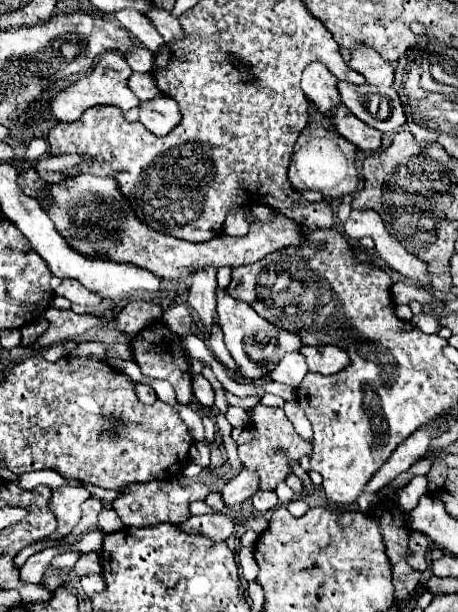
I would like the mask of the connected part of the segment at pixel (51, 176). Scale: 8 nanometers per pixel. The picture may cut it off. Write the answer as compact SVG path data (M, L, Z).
M60 155L60 157L42 157L34 163L30 163L34 169L38 169L40 177L44 177L48 183L56 183L56 181L62 181L62 169L66 167L74 167L74 165L80 165L84 163L82 157L78 155Z

